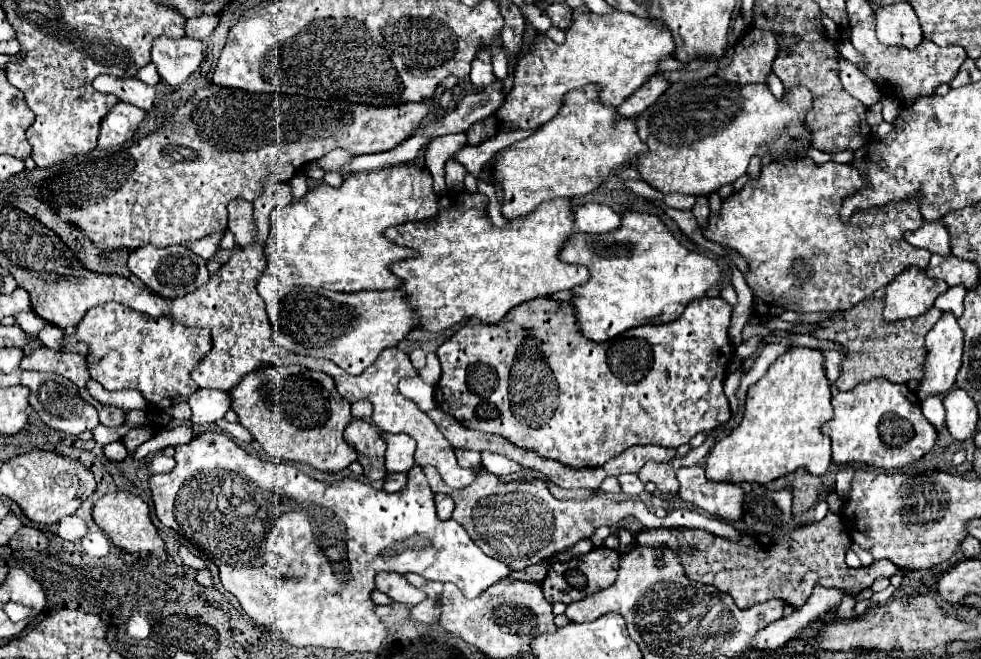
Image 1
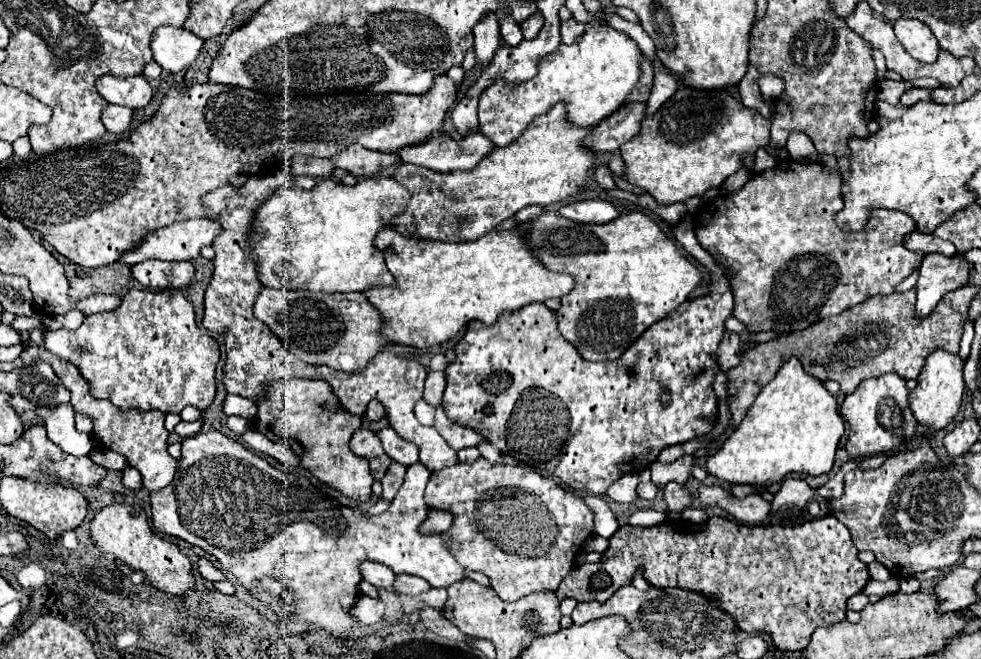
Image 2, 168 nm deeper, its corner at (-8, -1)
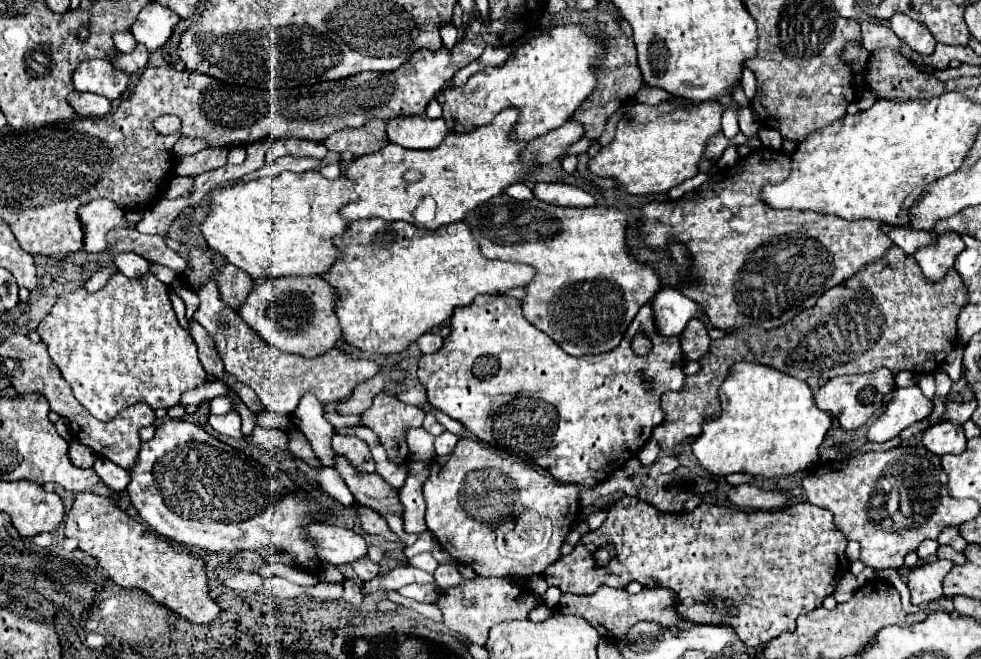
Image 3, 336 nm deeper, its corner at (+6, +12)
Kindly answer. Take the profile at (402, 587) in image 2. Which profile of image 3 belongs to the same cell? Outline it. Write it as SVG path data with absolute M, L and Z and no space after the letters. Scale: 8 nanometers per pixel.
M369 557L359 559L357 563L351 563L351 567L357 573L357 577L363 581L371 581L373 577L377 577L381 573L381 567L377 563L373 563Z

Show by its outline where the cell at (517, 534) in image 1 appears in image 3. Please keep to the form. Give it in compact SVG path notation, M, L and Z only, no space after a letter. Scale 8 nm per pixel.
M463 437L463 439L457 441L457 445L455 445L455 449L451 451L451 455L447 455L447 457L435 457L435 459L431 461L431 475L429 475L429 479L425 481L423 491L425 491L425 503L427 503L425 519L427 519L429 531L437 537L439 545L441 545L455 561L465 563L465 565L471 565L481 577L505 577L505 575L509 575L509 573L519 575L519 577L541 575L551 563L555 563L555 561L561 557L559 549L561 549L561 545L563 545L563 541L565 541L565 535L575 527L577 515L579 515L579 487L577 487L577 485L559 483L559 481L555 481L553 477L543 475L541 471L537 471L537 469L531 467L531 465L507 461L507 459L499 457L497 453L489 451L487 447L479 445L477 441L467 439L467 437Z

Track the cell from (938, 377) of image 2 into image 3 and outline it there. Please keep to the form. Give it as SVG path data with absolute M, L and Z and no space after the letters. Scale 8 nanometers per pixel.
M911 385L905 389L897 387L895 397L893 401L889 401L885 413L869 427L867 441L887 443L915 421L925 419L931 411L933 403L923 397L919 385Z

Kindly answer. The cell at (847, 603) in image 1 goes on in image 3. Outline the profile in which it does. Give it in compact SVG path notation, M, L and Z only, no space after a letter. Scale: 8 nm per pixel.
M847 573L839 583L837 583L837 587L835 587L835 591L833 591L833 597L835 597L835 601L837 603L845 603L845 601L849 601L851 597L853 597L853 593L857 591L857 579L855 579L855 575L853 573Z

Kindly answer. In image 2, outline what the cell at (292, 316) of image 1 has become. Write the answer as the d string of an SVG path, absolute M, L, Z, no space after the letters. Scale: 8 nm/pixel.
M263 288L255 302L255 316L263 320L281 340L281 344L307 364L327 364L335 370L343 372L361 372L371 358L375 358L389 342L383 336L383 314L373 308L373 304L361 292L349 294L327 294L327 292L311 292L311 290L285 290L281 298L281 290Z

